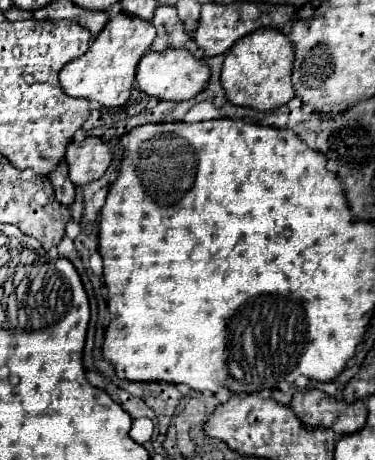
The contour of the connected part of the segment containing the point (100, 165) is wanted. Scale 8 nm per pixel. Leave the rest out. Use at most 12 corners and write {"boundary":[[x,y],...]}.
{"boundary":[[99,137],[65,149],[69,179],[81,187],[99,179],[111,151]]}

